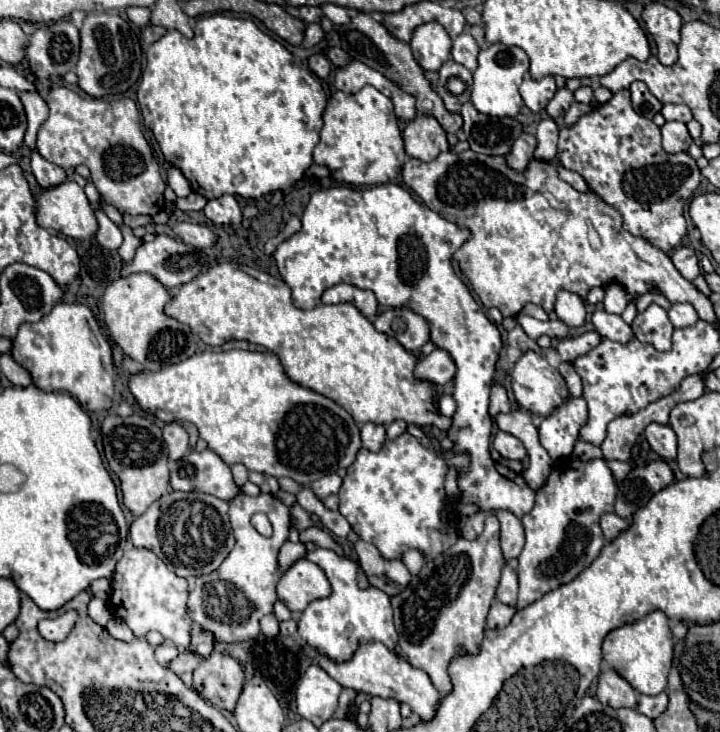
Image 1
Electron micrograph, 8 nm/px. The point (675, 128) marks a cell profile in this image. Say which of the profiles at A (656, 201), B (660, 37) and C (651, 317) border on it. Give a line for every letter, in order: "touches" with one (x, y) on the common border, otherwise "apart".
A: touches (663, 147)
B: apart
C: apart

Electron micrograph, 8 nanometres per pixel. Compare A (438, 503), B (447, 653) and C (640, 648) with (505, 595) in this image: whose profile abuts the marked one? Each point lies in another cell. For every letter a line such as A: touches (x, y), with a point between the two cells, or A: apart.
A: apart
B: touches (499, 579)
C: apart

